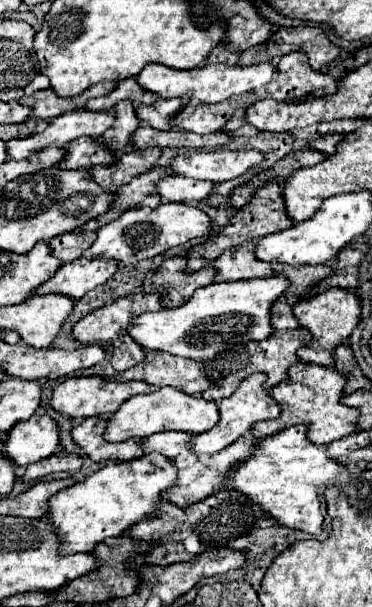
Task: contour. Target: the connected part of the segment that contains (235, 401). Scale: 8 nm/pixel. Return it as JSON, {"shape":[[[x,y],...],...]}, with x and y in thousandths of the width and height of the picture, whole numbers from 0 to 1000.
{"shape":[[[677,616],[667,623],[651,626],[651,633],[640,636],[640,643],[618,652],[618,656],[602,656],[586,662],[586,675],[591,675],[591,692],[586,699],[548,712],[548,715],[532,715],[516,722],[511,728],[511,741],[516,745],[559,745],[559,748],[575,748],[618,731],[629,731],[640,722],[651,722],[651,715],[661,715],[683,695],[699,695],[699,692],[731,692],[753,682],[753,669],[742,666],[742,659],[731,659],[720,652],[720,646],[710,646],[704,633],[715,626],[715,616]]]}

